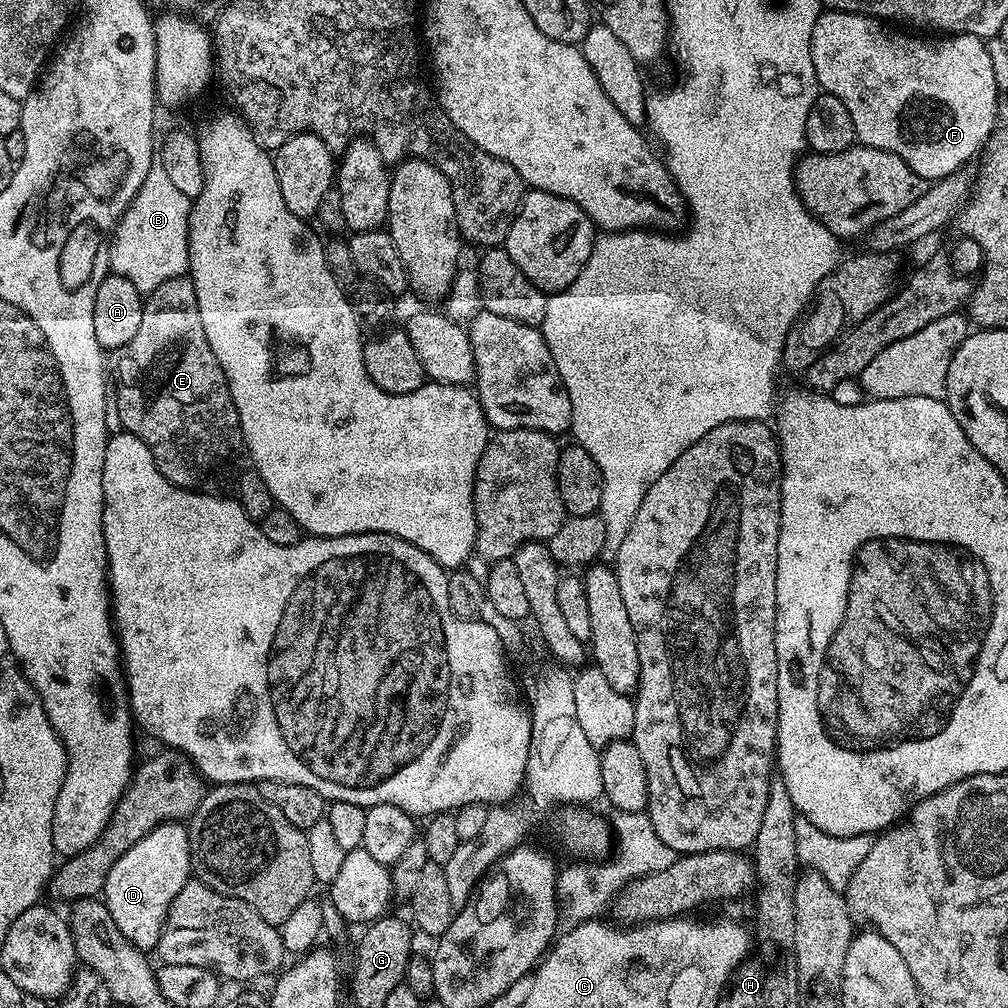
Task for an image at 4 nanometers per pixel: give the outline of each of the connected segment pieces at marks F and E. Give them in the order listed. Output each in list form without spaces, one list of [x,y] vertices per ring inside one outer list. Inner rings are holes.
[[[831,10],[821,11],[818,22],[814,26],[812,31],[812,57],[814,58],[814,70],[816,71],[816,81],[819,82],[821,89],[827,95],[837,96],[840,101],[846,106],[846,110],[850,110],[850,118],[854,122],[854,130],[856,131],[858,140],[860,144],[868,144],[872,148],[881,148],[887,152],[897,152],[903,160],[907,162],[908,165],[914,170],[914,174],[920,177],[921,181],[924,182],[935,182],[941,180],[944,177],[952,174],[959,173],[961,171],[963,164],[971,158],[972,155],[977,155],[977,152],[987,143],[988,137],[992,135],[994,129],[997,127],[998,121],[996,121],[996,95],[998,95],[998,89],[996,87],[996,75],[994,74],[994,62],[990,62],[990,54],[988,53],[988,45],[985,43],[981,37],[971,36],[970,34],[962,34],[961,36],[955,34],[940,34],[935,38],[936,40],[923,40],[920,36],[891,36],[887,32],[885,25],[881,21],[871,17],[871,16],[859,16],[856,12],[833,12]]]
[[[191,275],[170,278],[158,290],[147,293],[138,334],[115,353],[116,385],[114,391],[123,431],[146,442],[158,470],[171,484],[195,489],[223,460],[228,460],[241,443],[240,415],[234,406],[226,374],[206,342],[202,314],[198,314],[198,294]]]

